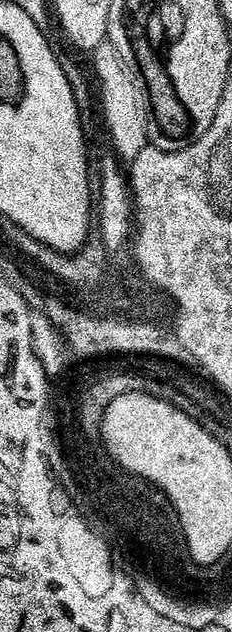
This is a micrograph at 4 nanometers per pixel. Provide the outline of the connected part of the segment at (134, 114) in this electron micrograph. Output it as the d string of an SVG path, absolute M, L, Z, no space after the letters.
M109 41L96 45L92 52L94 71L102 86L102 115L106 118L106 131L110 134L109 146L123 160L129 161L151 142L152 112L150 110L150 90L138 72L138 64L127 52L116 49Z

